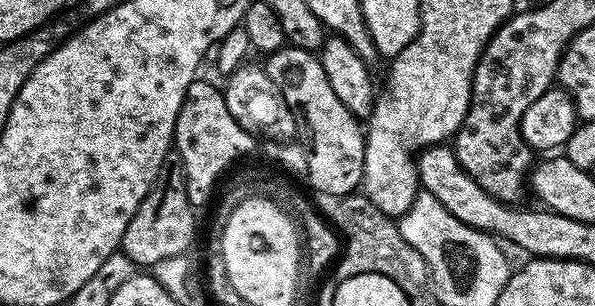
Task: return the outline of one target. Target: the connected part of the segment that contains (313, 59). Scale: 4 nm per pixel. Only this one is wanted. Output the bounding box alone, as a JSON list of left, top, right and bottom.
[266,47,366,199]

